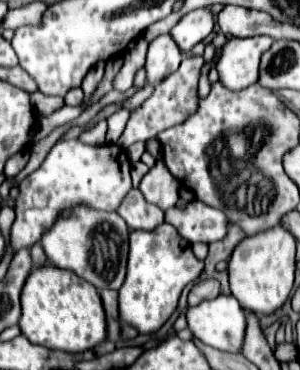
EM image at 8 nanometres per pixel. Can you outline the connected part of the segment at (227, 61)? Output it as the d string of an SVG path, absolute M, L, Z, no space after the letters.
M270 37L230 39L216 65L220 83L230 91L242 91L258 81L260 53L272 45Z

